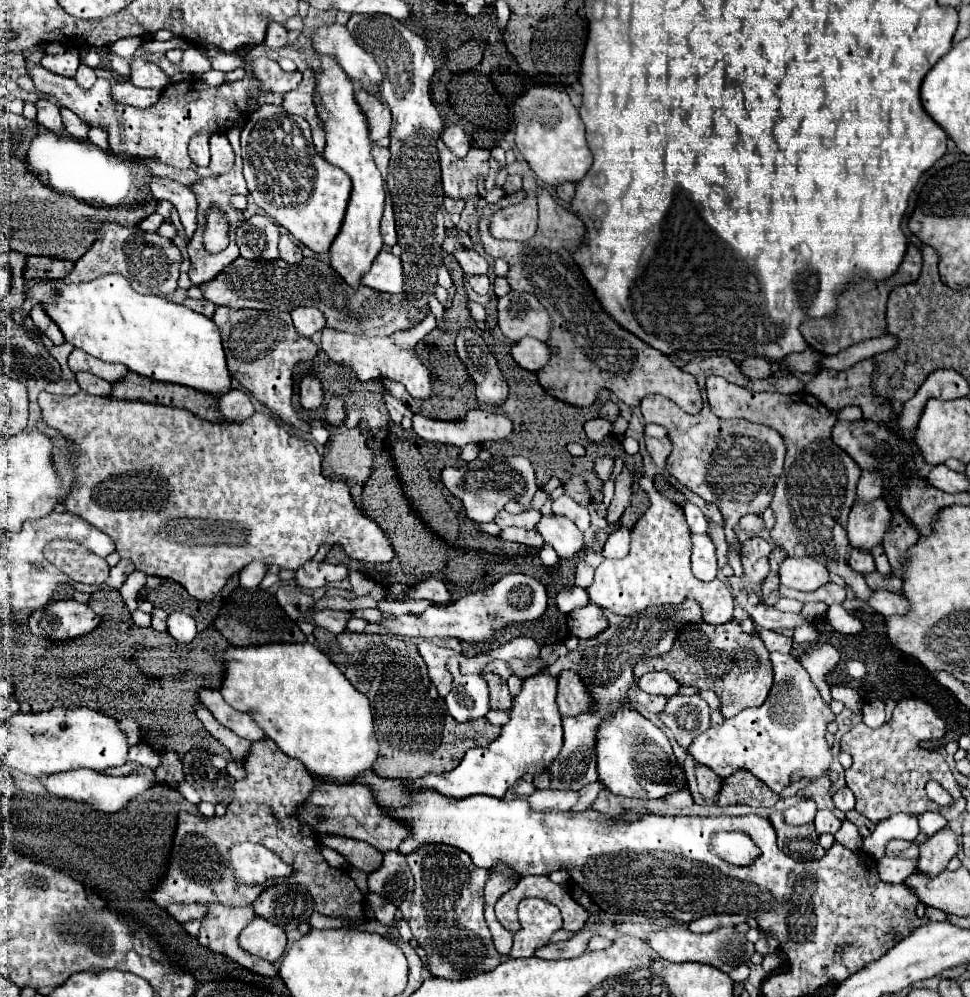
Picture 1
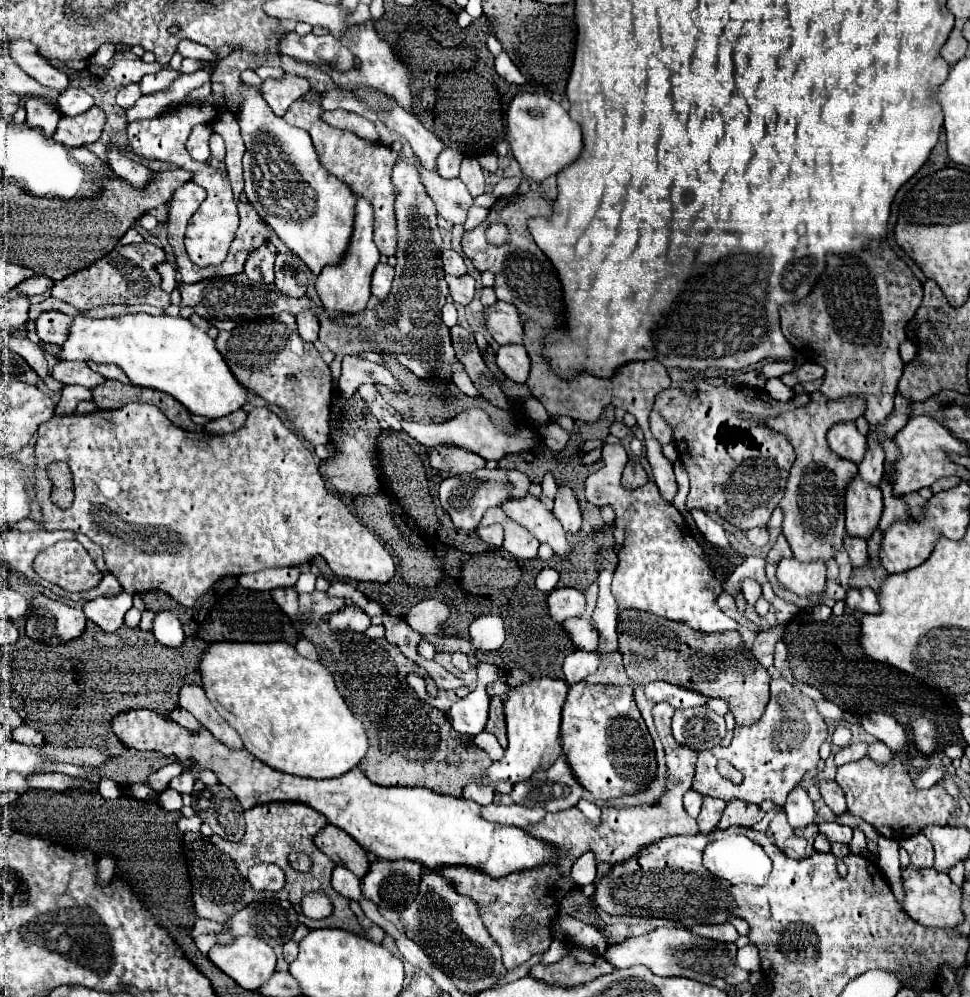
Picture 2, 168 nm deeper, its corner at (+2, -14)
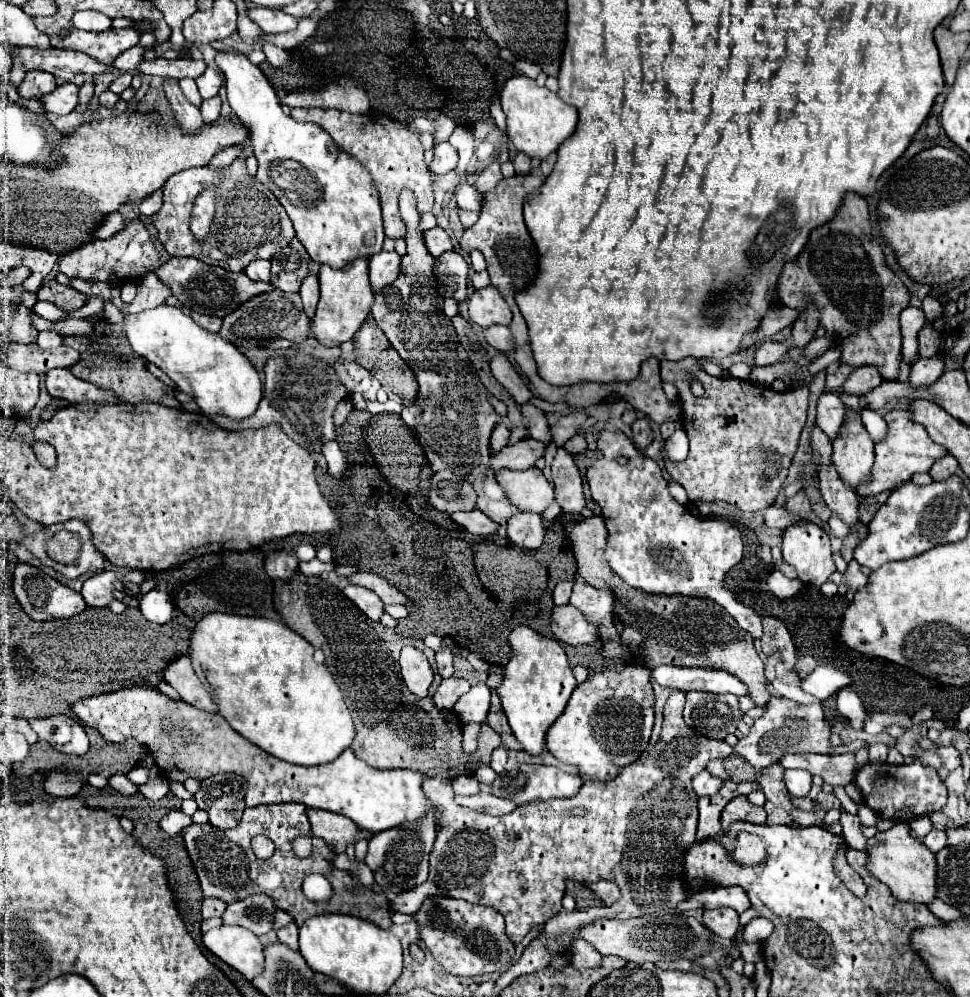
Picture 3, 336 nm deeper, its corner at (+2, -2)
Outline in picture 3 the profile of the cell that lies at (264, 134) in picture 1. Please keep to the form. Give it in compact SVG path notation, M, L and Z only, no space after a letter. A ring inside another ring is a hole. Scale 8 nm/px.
M218 53L216 63L226 77L228 103L250 133L250 145L254 149L254 157L258 159L256 181L270 189L282 203L290 221L294 223L296 237L306 247L310 259L342 269L358 257L370 257L378 253L384 243L380 201L376 195L376 187L372 187L372 179L364 171L364 167L356 163L356 159L352 159L348 153L340 151L340 147L336 147L332 137L320 125L298 123L290 115L286 115L280 107L274 87L268 83L258 65L250 63L246 55Z

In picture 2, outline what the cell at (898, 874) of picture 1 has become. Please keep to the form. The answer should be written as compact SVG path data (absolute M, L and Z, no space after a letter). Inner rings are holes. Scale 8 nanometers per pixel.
M916 833L916 835L900 841L900 847L904 847L910 853L910 859L912 859L914 867L918 867L918 869L932 867L932 863L934 863L934 847L922 833Z

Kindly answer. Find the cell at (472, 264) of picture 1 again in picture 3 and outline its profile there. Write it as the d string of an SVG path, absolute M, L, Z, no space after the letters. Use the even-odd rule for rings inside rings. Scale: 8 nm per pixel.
M434 227L434 229L428 229L424 233L424 241L426 241L426 247L428 251L434 255L434 257L440 257L442 253L446 251L452 251L452 241L450 241L450 235L440 229L440 227Z

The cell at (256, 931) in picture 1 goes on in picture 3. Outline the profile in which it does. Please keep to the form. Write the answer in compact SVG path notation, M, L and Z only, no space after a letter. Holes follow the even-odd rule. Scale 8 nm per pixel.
M222 925L202 937L204 945L224 963L240 971L248 981L264 971L264 945L252 931L240 925Z

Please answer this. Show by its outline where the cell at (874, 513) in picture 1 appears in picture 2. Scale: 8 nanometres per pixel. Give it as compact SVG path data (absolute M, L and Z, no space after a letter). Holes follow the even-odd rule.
M856 475L846 487L846 531L854 537L868 539L882 517L880 487L868 487Z

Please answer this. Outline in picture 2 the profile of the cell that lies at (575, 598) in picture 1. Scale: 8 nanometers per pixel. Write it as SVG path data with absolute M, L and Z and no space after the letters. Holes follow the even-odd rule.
M554 589L548 597L550 617L558 623L564 623L570 617L578 617L586 611L584 595L576 589Z

